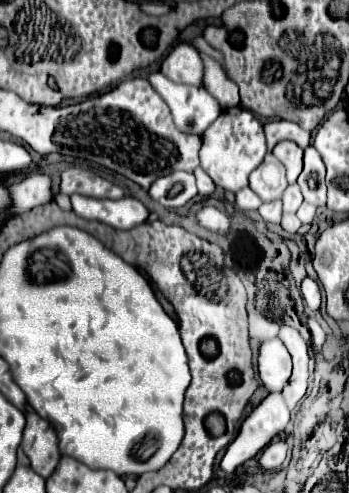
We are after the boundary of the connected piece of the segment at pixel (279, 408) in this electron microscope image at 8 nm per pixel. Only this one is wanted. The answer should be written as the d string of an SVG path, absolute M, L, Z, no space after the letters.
M269 393L241 423L237 437L227 445L219 467L233 473L247 459L253 459L289 423L289 409L279 393Z

